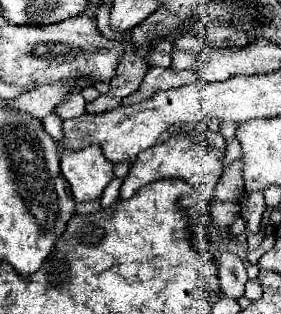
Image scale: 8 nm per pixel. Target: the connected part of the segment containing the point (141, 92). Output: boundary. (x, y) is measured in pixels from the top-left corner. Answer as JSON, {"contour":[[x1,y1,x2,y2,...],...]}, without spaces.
{"contour":[[150,67,144,77,140,89,126,97,122,105,136,105,148,97,152,97,158,91,168,91,172,87,180,87,191,83,196,79,193,70,172,71,162,67]]}

